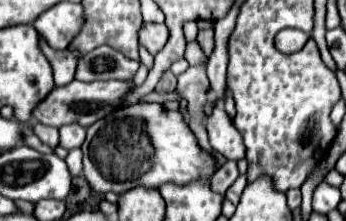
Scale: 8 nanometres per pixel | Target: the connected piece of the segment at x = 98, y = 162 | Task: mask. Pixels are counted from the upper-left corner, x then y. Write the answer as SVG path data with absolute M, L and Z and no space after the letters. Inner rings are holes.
M136 103L114 111L106 119L96 121L88 129L82 145L84 177L98 193L124 193L134 187L160 187L162 183L186 185L200 177L212 177L216 161L198 147L190 127L184 123L180 111L164 109L160 103ZM120 115L134 115L122 117ZM146 123L146 133L144 125Z

